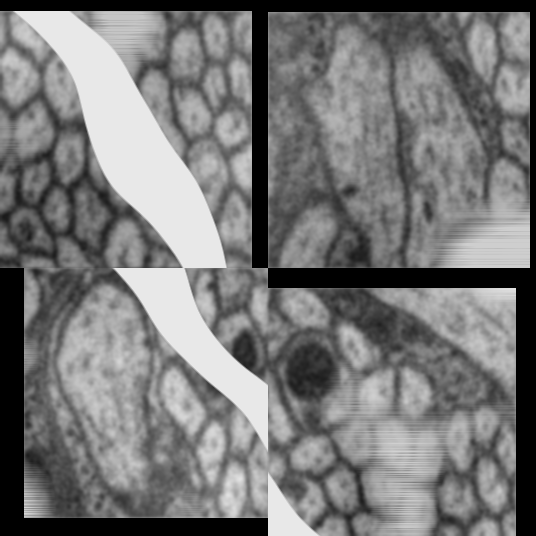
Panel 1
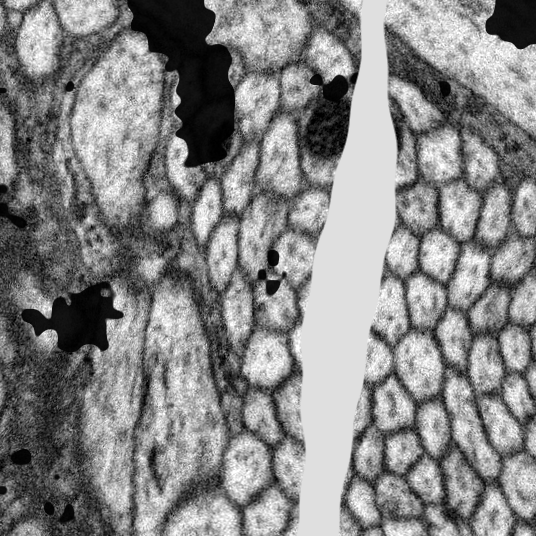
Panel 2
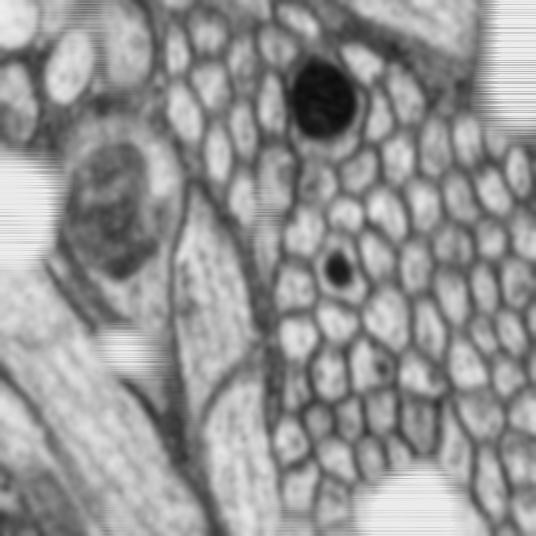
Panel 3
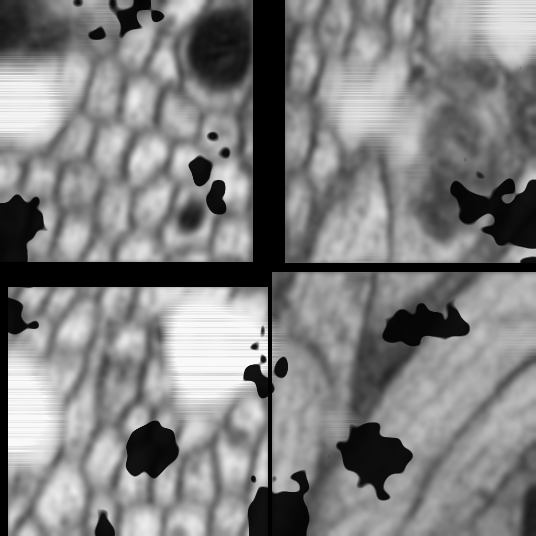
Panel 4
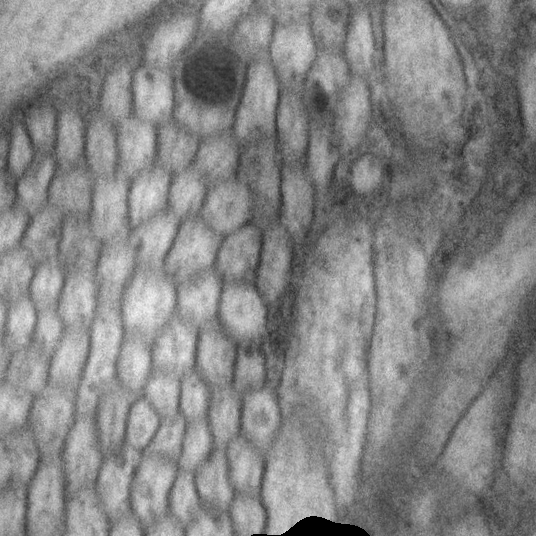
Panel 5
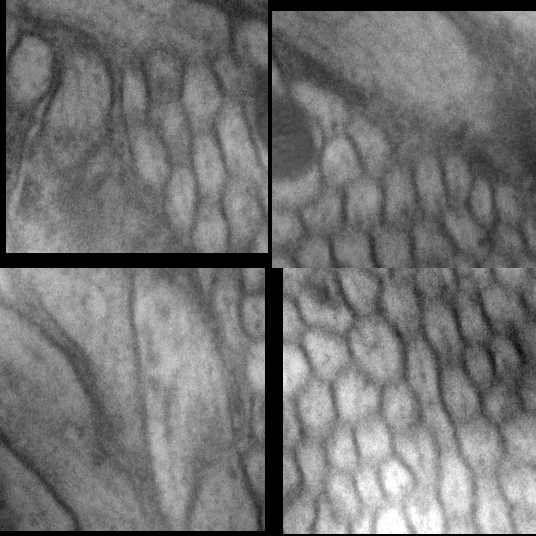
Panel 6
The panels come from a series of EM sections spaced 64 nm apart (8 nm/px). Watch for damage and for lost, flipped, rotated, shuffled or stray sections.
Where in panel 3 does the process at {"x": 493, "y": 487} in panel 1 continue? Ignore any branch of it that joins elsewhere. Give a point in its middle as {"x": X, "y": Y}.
{"x": 496, "y": 199}

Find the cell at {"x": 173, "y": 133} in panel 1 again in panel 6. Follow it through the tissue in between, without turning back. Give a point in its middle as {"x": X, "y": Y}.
{"x": 421, "y": 369}

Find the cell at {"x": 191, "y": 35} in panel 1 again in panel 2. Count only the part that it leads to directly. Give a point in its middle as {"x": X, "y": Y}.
{"x": 484, "y": 368}

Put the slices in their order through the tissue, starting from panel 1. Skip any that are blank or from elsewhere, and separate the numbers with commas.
1, 2, 5, 6, 4, 3

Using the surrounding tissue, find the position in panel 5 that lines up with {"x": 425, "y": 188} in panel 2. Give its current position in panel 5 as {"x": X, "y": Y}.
{"x": 166, "y": 136}

